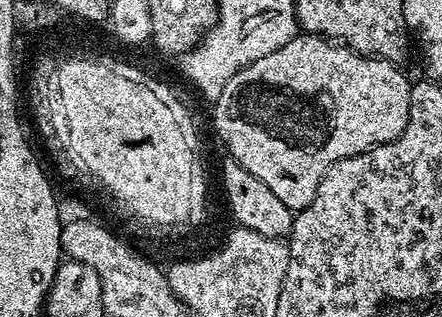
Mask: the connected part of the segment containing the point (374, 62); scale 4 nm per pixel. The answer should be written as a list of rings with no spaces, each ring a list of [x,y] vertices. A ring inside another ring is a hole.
[[[303,32],[291,38],[289,44],[277,48],[277,52],[269,52],[269,56],[261,56],[261,60],[253,60],[253,64],[241,68],[241,72],[237,72],[237,76],[233,76],[233,80],[229,80],[229,84],[225,84],[221,96],[214,99],[213,102],[215,130],[219,133],[224,148],[231,153],[228,154],[230,161],[241,164],[241,168],[245,168],[245,172],[253,172],[253,176],[257,176],[257,180],[261,180],[261,184],[267,185],[277,195],[277,200],[281,200],[281,204],[285,204],[292,212],[298,212],[304,210],[313,201],[325,172],[329,172],[329,168],[333,168],[333,164],[345,160],[349,156],[357,156],[361,152],[370,150],[373,146],[392,142],[394,138],[401,136],[405,124],[411,119],[412,83],[407,82],[406,76],[399,70],[402,69],[394,62],[386,62],[380,58],[367,58],[364,54],[359,54],[356,50],[351,50],[332,39],[321,37],[320,34]]]

